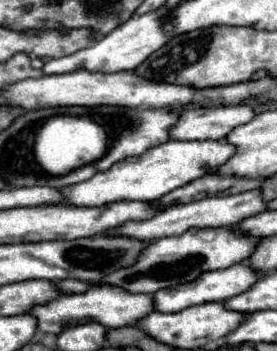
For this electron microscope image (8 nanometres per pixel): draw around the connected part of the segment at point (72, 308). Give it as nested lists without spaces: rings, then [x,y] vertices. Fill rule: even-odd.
[[[92,286],[92,290],[84,294],[62,294],[56,300],[50,300],[46,304],[34,306],[30,314],[38,322],[38,330],[44,334],[60,334],[64,326],[78,326],[80,322],[100,322],[106,328],[122,328],[122,326],[134,326],[140,318],[154,312],[152,296],[148,294],[124,294],[124,290],[104,290],[104,286]]]

